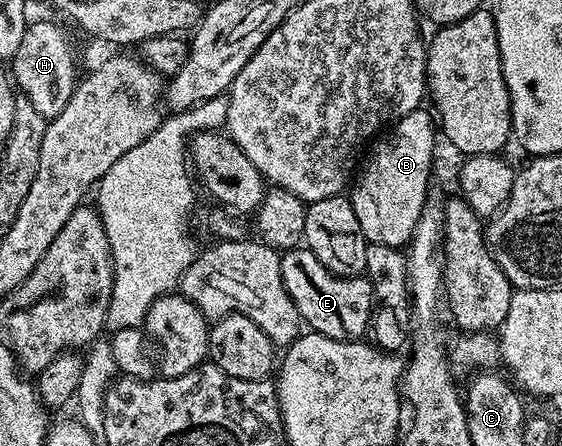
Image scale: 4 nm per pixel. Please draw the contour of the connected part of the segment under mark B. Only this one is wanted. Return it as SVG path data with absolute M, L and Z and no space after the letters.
M420 107L409 111L409 115L394 122L370 146L371 154L367 162L365 157L350 186L353 212L370 244L394 249L406 246L417 227L417 219L421 219L421 211L429 196L427 184L431 181L431 164L435 161L435 133L437 137L436 118L425 110Z

